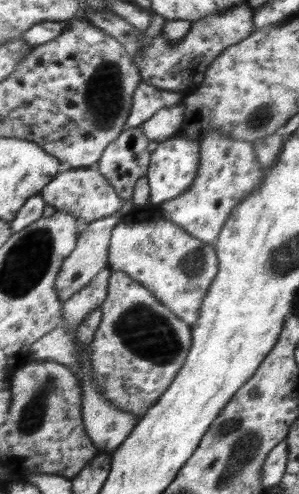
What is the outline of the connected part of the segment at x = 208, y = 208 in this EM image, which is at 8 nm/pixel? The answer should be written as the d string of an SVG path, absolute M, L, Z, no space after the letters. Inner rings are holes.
M212 130L199 144L201 146L199 176L196 176L195 184L192 184L187 192L180 194L175 200L163 202L163 216L196 238L203 239L203 242L216 242L223 226L231 217L232 210L235 210L252 190L260 188L260 184L264 182L264 172L256 160L254 148L244 140L228 138Z

